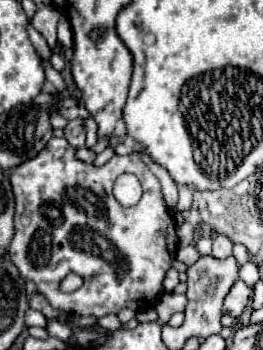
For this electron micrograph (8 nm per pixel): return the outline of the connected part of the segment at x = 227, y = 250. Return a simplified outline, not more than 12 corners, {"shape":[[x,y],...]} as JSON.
{"shape":[[218,235],[212,255],[218,259],[232,255],[230,237]]}

